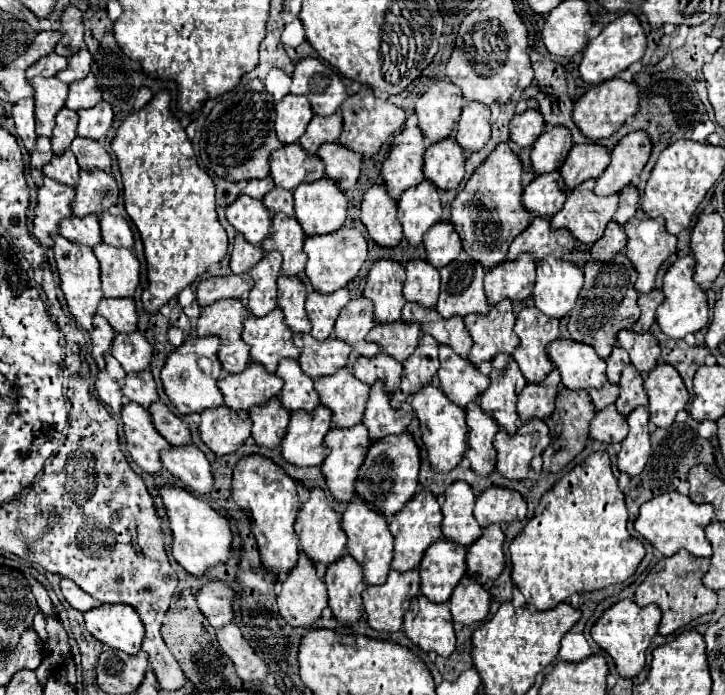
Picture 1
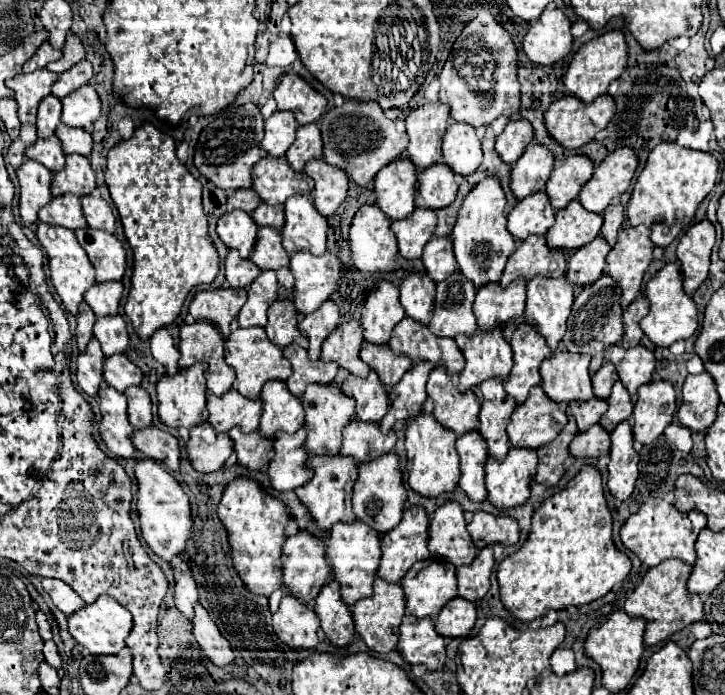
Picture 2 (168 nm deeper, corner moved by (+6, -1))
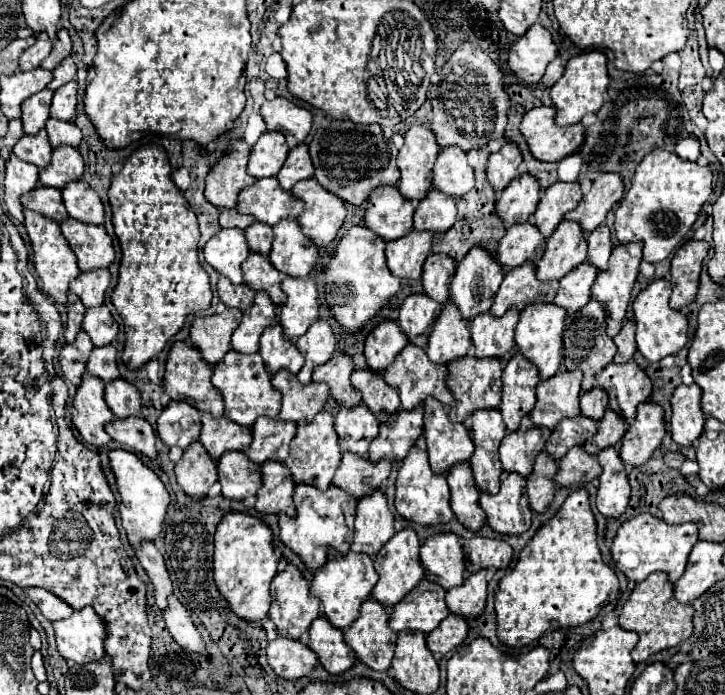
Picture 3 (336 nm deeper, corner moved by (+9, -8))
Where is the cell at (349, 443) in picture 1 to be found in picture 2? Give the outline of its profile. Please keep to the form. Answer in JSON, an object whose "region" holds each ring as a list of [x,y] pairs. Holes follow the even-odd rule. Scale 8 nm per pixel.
{"region":[[[316,455],[308,459],[308,465],[314,469],[310,483],[296,489],[300,501],[308,507],[308,513],[316,519],[318,529],[330,529],[338,521],[354,521],[352,513],[352,487],[358,477],[358,463],[346,455]]]}

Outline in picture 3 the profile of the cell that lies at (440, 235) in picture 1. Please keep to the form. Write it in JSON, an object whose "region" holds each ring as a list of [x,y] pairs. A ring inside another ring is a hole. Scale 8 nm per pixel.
{"region":[[[431,254],[423,266],[423,290],[435,302],[445,304],[449,300],[449,284],[455,276],[455,260],[447,254]]]}

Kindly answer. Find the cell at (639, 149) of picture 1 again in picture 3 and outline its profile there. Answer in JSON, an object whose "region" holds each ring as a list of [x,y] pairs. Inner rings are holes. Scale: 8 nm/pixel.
{"region":[[[607,172],[599,174],[593,180],[589,194],[583,196],[579,206],[567,212],[567,220],[579,222],[585,234],[593,232],[597,226],[603,224],[607,212],[623,198],[623,180],[619,174]]]}

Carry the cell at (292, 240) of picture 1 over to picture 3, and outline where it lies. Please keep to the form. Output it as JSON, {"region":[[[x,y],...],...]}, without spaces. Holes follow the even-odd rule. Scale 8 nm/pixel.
{"region":[[[249,254],[249,258],[243,262],[241,270],[243,270],[243,284],[247,284],[253,292],[267,292],[275,306],[283,306],[287,302],[287,298],[281,290],[283,274],[279,274],[271,266],[267,256]]]}

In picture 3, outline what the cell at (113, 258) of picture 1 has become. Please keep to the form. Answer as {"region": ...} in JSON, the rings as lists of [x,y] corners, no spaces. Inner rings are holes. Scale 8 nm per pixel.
{"region":[[[67,218],[65,222],[61,222],[61,230],[77,256],[79,270],[109,268],[115,258],[115,250],[111,236],[105,232],[103,226],[75,222],[73,218]]]}

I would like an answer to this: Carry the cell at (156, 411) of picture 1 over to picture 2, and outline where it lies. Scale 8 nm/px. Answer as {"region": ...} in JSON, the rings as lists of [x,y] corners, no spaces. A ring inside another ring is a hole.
{"region":[[[130,387],[126,389],[126,397],[128,397],[128,419],[130,423],[138,429],[138,427],[152,427],[152,403],[148,395],[142,387]]]}

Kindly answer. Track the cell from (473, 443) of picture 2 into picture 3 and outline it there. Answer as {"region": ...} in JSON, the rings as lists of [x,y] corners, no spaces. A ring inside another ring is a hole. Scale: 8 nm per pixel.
{"region":[[[457,464],[447,474],[449,490],[451,490],[451,510],[457,520],[469,528],[479,530],[485,524],[485,514],[479,508],[479,490],[475,486],[469,464]]]}

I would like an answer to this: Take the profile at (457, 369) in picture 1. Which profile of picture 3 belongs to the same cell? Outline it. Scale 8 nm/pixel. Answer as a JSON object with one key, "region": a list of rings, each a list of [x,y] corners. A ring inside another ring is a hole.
{"region":[[[427,398],[423,404],[423,430],[429,454],[429,466],[439,472],[449,472],[455,464],[471,460],[473,442],[463,424],[453,424],[439,400]]]}

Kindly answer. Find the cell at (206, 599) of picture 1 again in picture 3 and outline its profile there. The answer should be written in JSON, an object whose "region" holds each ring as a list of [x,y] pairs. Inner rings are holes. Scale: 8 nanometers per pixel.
{"region":[[[143,542],[141,548],[133,548],[137,560],[145,568],[149,582],[153,586],[153,596],[159,608],[167,608],[167,596],[173,594],[171,590],[171,580],[165,570],[165,560],[159,554],[159,550],[153,546],[153,542]]]}

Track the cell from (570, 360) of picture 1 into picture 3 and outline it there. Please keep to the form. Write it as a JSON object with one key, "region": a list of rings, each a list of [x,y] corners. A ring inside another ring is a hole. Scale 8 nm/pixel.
{"region":[[[559,372],[553,378],[539,382],[537,402],[529,418],[535,426],[555,430],[563,418],[575,418],[579,410],[581,374],[579,372]]]}

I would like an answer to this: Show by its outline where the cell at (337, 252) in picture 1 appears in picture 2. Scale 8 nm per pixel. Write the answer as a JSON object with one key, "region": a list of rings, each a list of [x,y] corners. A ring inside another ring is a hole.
{"region":[[[308,251],[292,255],[290,269],[294,273],[294,305],[300,313],[316,311],[338,289],[338,281],[344,277],[344,265],[340,251],[326,251],[316,257]]]}

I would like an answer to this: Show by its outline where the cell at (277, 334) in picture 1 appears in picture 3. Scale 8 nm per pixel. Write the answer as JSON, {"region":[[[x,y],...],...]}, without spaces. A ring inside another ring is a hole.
{"region":[[[229,350],[225,354],[223,362],[219,362],[213,368],[211,382],[213,382],[215,390],[221,392],[223,402],[225,402],[225,416],[231,422],[235,422],[243,428],[249,428],[259,416],[277,418],[281,394],[271,386],[271,374],[267,372],[259,354],[237,354],[235,350]]]}

